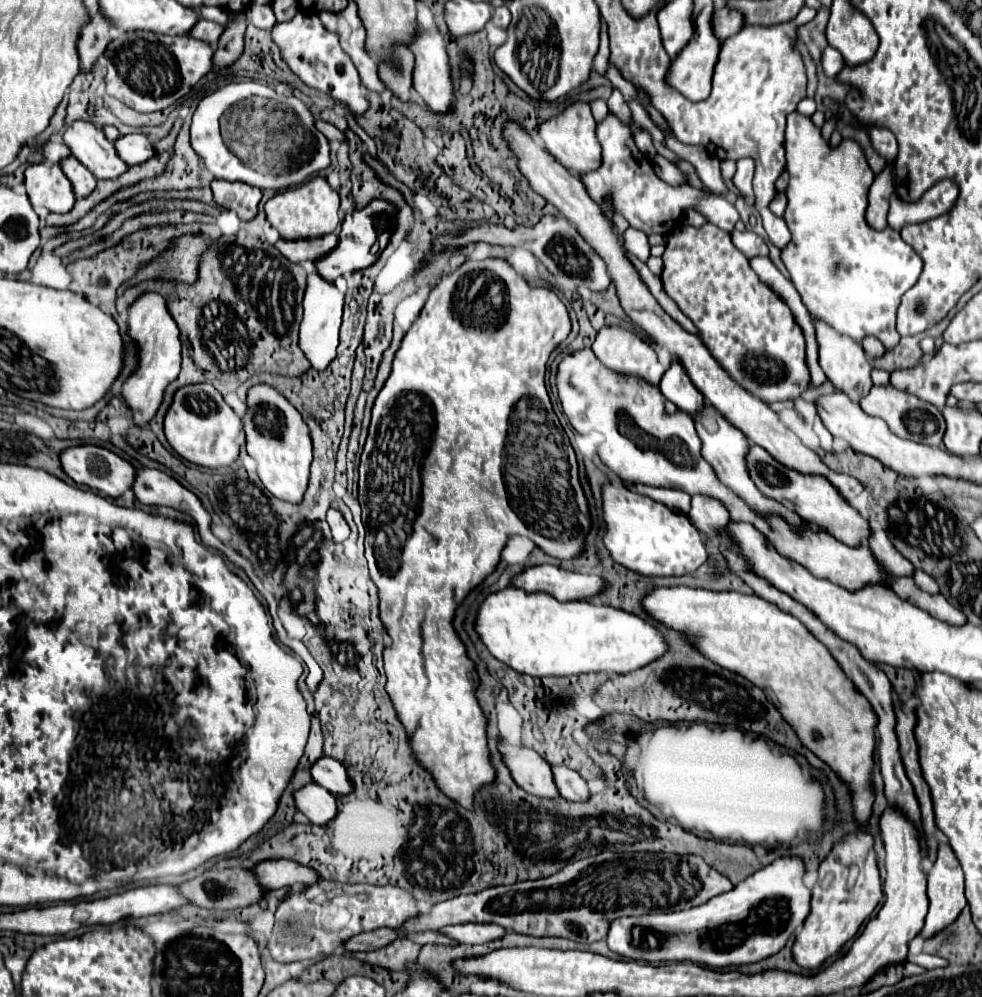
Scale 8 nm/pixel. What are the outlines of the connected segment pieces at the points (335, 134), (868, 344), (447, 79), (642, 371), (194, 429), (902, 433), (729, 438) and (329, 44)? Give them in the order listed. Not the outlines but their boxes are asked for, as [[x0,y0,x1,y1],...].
[[316,120,346,142],[862,336,886,358],[410,30,456,114],[592,326,664,384],[164,384,242,468],[860,384,946,446],[694,402,798,520],[272,10,368,118]]

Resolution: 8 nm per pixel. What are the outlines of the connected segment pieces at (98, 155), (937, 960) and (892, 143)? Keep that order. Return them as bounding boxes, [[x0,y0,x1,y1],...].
[[62,122,128,180],[908,952,948,970],[870,126,898,162]]

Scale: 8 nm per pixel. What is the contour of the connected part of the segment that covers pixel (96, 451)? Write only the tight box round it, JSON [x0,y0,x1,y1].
[60,444,136,498]

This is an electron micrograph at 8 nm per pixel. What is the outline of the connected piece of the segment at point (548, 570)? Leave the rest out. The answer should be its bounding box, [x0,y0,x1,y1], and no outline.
[510,564,604,600]

